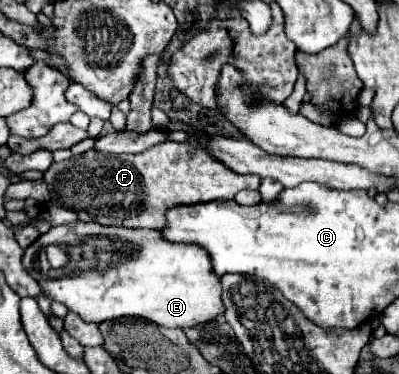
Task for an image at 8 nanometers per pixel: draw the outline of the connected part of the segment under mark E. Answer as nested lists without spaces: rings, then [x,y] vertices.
[[[75,222],[75,224],[69,224],[69,226],[57,226],[57,228],[51,228],[51,232],[47,232],[47,234],[43,234],[39,240],[35,240],[27,250],[25,250],[25,256],[23,256],[23,266],[29,270],[29,274],[41,284],[41,288],[43,288],[43,296],[47,296],[47,298],[51,298],[51,300],[59,300],[59,302],[63,302],[69,310],[73,310],[75,314],[79,314],[85,322],[105,322],[105,320],[115,320],[115,318],[123,318],[123,316],[137,316],[137,318],[145,318],[145,320],[151,320],[151,322],[155,322],[155,324],[159,324],[159,326],[165,326],[165,328],[193,328],[193,326],[197,326],[197,324],[205,324],[205,322],[213,322],[217,316],[221,316],[223,312],[225,312],[225,306],[223,306],[223,298],[221,298],[221,278],[217,276],[217,274],[213,274],[213,266],[211,266],[211,258],[209,258],[209,254],[205,254],[205,250],[201,250],[201,246],[193,246],[193,244],[173,244],[173,242],[165,242],[165,238],[161,238],[161,234],[157,234],[157,230],[152,229],[133,229],[133,228],[125,228],[125,227],[108,227],[113,228],[115,232],[117,232],[117,236],[113,236],[113,238],[109,238],[109,236],[98,236],[98,237],[106,237],[111,240],[120,240],[124,243],[130,243],[135,247],[135,250],[127,256],[127,260],[125,262],[121,262],[121,264],[117,264],[117,266],[111,266],[109,270],[105,270],[105,272],[99,272],[99,270],[87,270],[87,272],[81,272],[79,276],[63,276],[63,278],[59,278],[59,280],[49,278],[46,276],[41,276],[41,270],[37,270],[37,250],[41,250],[41,246],[49,246],[49,242],[62,242],[62,245],[66,246],[74,246],[84,241],[85,238],[89,238],[86,234],[82,234],[78,236],[79,230],[89,230],[89,234],[97,234],[97,224],[95,222]]]

